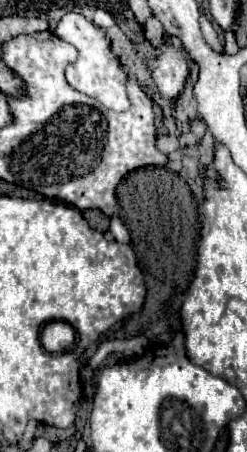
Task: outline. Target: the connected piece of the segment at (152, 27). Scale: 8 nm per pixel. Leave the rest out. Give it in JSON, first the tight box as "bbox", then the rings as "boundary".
{"bbox":[144,17,166,47],"boundary":[[[150,17],[144,25],[144,35],[146,39],[152,43],[152,47],[158,47],[158,45],[164,45],[166,43],[166,33],[162,29],[162,23],[156,19],[156,17]]]}

